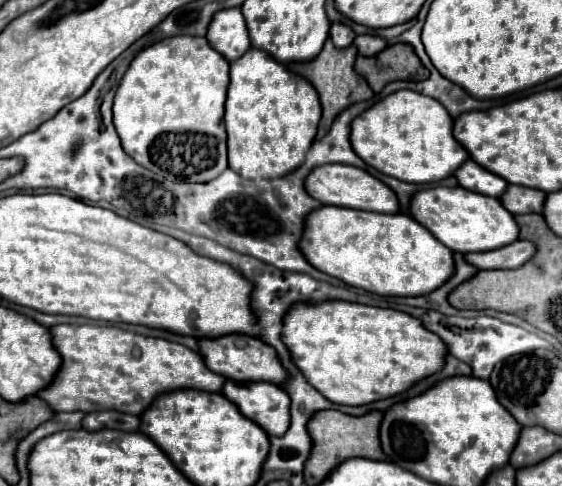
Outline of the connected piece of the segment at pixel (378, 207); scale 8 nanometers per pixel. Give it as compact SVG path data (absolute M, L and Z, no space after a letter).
M352 165L316 167L306 177L306 191L310 197L320 201L322 205L348 207L348 209L360 209L360 211L372 211L372 213L398 213L400 209L398 197L390 187L386 187L382 181L372 177L368 171L352 167Z

